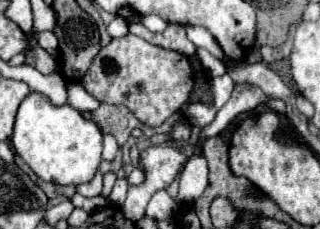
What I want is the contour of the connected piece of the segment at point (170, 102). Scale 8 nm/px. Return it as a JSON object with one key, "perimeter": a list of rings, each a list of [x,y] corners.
{"perimeter":[[[124,35],[112,39],[106,47],[98,51],[88,73],[82,79],[84,89],[102,103],[126,105],[140,123],[148,127],[162,125],[174,111],[188,103],[192,91],[194,71],[188,57],[156,47],[136,35]]]}

